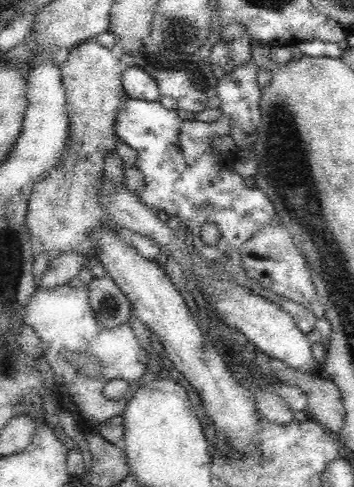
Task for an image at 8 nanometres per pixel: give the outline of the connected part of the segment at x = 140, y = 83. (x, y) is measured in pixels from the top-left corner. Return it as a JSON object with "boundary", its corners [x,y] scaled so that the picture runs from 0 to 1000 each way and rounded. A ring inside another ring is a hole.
{"boundary":[[[362,133],[345,152],[345,175],[356,195],[373,203],[449,207],[452,189],[441,164],[395,138]]]}

